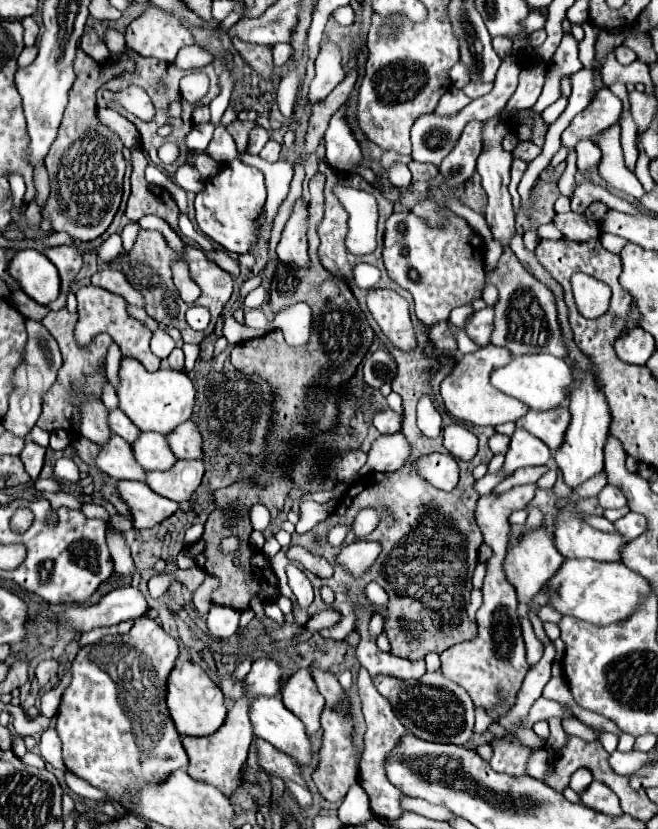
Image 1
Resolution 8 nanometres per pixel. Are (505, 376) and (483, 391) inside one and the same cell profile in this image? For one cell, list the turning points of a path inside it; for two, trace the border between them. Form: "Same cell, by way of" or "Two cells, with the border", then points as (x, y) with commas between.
Two cells, with the border (512, 355), (511, 361), (508, 361), (506, 366), (496, 367), (492, 371), (490, 381), (501, 392), (524, 402), (528, 409)

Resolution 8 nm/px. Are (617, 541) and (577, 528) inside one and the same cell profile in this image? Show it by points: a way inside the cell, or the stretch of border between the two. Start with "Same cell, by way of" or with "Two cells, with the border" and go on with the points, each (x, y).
Same cell, by way of (573, 535)

